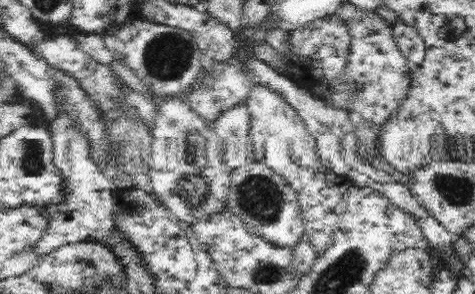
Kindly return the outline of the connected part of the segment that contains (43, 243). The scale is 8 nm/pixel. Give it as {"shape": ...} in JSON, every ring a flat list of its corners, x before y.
{"shape":[[61,116,50,123,48,128,53,144,52,165,57,167,61,176,61,201,41,206,41,210,47,216,47,227,31,252,40,258,66,243,73,243,85,237,106,239,112,245,119,243,119,234,113,232,113,218,111,218,111,213,115,209,113,191,116,187,91,159,89,140,77,130,73,120,67,116]]}

